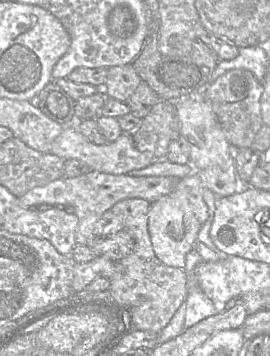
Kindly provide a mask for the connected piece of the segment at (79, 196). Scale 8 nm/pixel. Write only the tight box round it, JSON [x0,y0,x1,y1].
[18,170,180,244]

